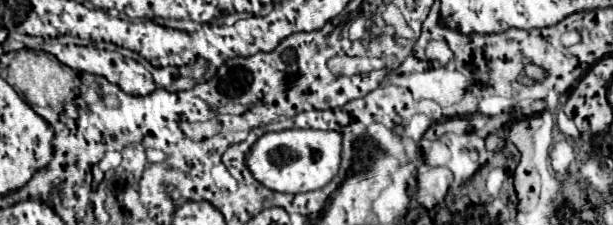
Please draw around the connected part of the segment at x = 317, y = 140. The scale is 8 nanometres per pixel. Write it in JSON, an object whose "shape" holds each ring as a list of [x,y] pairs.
{"shape":[[[282,130],[262,134],[246,154],[246,166],[252,176],[270,190],[276,192],[310,192],[326,186],[340,166],[340,134],[324,130]]]}

